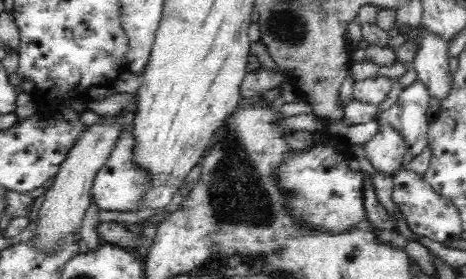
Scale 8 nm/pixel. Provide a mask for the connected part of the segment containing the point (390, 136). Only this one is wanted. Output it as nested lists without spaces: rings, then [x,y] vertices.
[[[380,115],[376,120],[379,123],[377,134],[362,144],[362,147],[375,170],[394,175],[403,164],[407,147],[400,132],[389,122]]]

